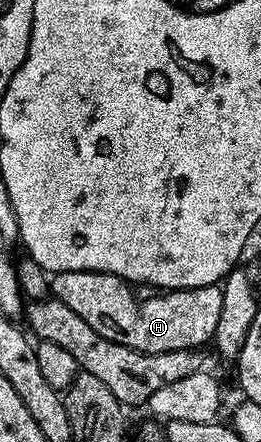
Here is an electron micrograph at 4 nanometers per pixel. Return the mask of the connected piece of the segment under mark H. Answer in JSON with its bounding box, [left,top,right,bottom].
[50,270,221,354]

